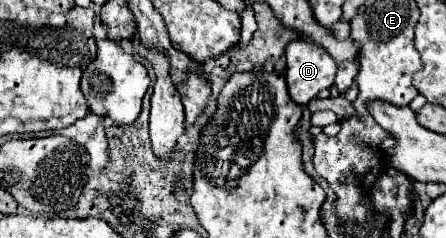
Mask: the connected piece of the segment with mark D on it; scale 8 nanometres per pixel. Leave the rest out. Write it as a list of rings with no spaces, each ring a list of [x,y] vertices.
[[[297,39],[285,49],[287,57],[287,87],[295,103],[307,105],[321,89],[333,85],[337,63],[317,43]]]

